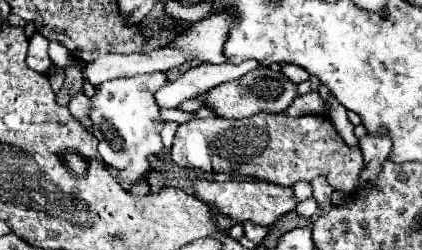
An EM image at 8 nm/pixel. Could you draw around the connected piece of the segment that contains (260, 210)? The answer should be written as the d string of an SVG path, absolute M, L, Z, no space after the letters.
M191 179L195 197L205 201L207 205L213 205L219 213L235 217L237 221L253 221L257 225L269 227L273 221L277 221L281 215L293 211L297 207L297 199L293 195L291 187L279 187L265 181L207 181L207 179Z

